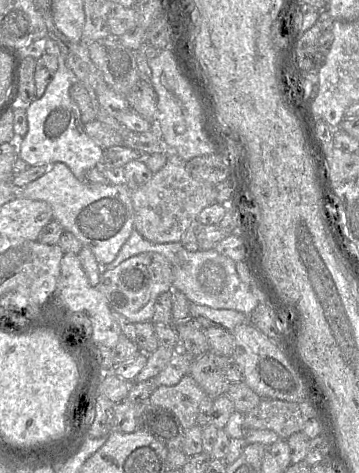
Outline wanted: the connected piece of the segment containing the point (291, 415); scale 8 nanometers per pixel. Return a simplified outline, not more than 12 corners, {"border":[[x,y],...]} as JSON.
{"border":[[261,399],[249,429],[283,440],[303,429],[299,403]]}

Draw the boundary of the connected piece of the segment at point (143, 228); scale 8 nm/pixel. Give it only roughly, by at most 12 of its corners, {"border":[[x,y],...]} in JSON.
{"border":[[175,152],[132,190],[134,229],[178,243],[216,187]]}

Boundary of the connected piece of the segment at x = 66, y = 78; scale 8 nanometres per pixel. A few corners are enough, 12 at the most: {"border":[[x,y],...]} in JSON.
{"border":[[58,56],[44,95],[25,105],[28,132],[19,158],[57,162],[77,179],[104,149],[86,134]]}

